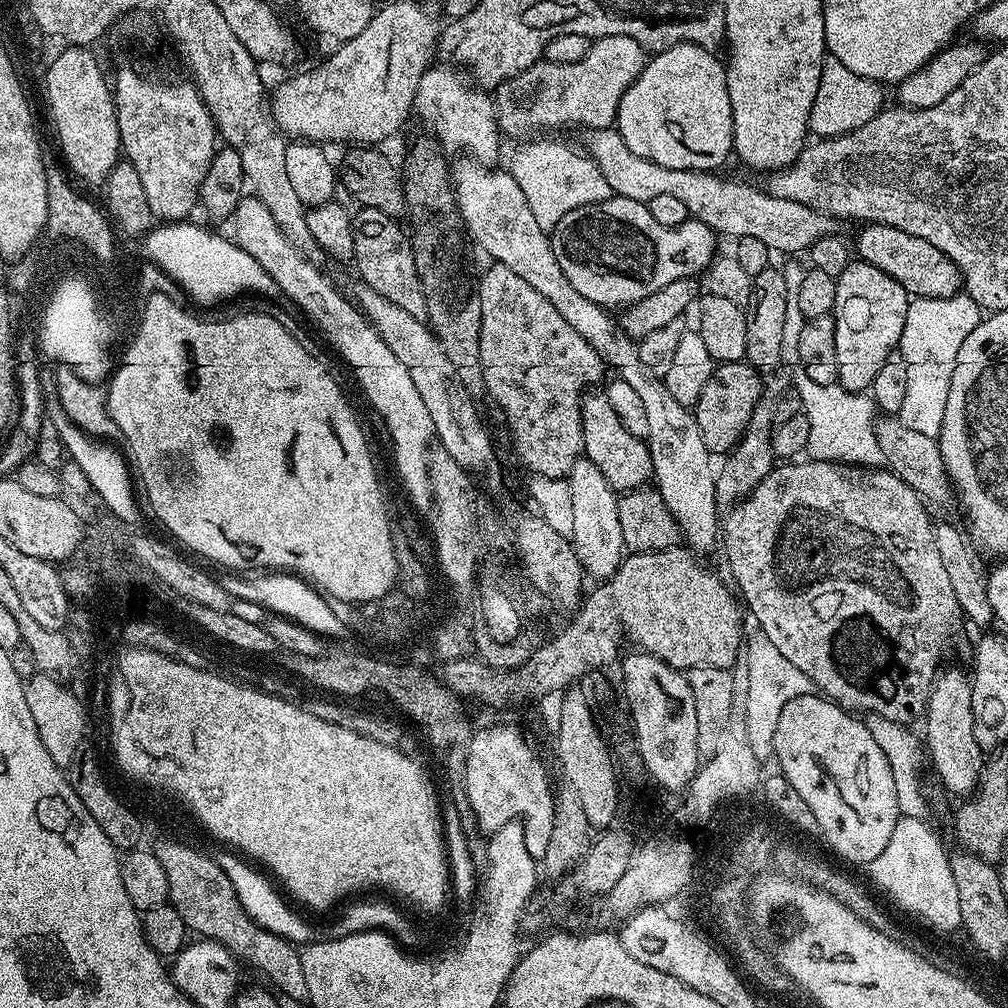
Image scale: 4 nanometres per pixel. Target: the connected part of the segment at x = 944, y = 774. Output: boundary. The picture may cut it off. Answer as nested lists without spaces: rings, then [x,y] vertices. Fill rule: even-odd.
[[[956,668],[949,672],[941,671],[932,683],[932,693],[928,696],[928,707],[923,717],[922,736],[926,741],[927,759],[936,767],[937,778],[959,798],[967,797],[975,790],[986,759],[985,753],[974,742],[974,710],[970,710],[971,689],[972,682],[967,671],[959,672]]]

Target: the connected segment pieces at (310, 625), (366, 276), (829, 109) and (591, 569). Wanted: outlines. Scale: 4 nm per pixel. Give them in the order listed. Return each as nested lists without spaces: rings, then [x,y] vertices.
[[[286,572],[256,574],[254,578],[234,578],[225,581],[226,591],[231,597],[244,599],[262,606],[269,613],[279,615],[323,638],[330,638],[347,631],[331,610],[327,599],[306,580]]]
[[[361,207],[352,221],[354,250],[352,260],[360,271],[359,279],[370,290],[374,290],[414,318],[427,317],[427,300],[419,272],[414,266],[414,251],[411,249],[409,233],[399,228],[397,221],[380,210]]]
[[[831,54],[827,55],[819,78],[818,93],[815,94],[814,106],[811,107],[809,131],[818,138],[831,138],[847,135],[860,128],[883,111],[886,102],[883,91],[885,89],[879,81],[854,74]]]
[[[591,458],[576,460],[568,472],[566,481],[574,508],[570,519],[572,549],[576,552],[578,562],[584,567],[585,573],[591,579],[593,576],[593,581],[603,582],[615,574],[626,557],[622,526],[618,522],[617,493],[608,485],[608,480],[602,478],[602,470],[594,466]]]

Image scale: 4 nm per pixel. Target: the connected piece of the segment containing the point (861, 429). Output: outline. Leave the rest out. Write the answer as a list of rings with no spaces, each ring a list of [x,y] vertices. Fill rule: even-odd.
[[[801,368],[793,371],[792,388],[810,422],[810,437],[804,451],[809,459],[868,468],[880,468],[887,463],[878,446],[875,427],[878,409],[873,398],[851,392],[838,382],[815,382]]]

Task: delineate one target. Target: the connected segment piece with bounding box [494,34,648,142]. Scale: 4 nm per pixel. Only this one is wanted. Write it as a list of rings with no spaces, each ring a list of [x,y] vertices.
[[[622,34],[593,39],[586,58],[578,62],[555,64],[541,59],[520,76],[496,87],[496,124],[507,139],[509,136],[515,142],[527,141],[547,128],[576,128],[579,124],[584,130],[611,128],[622,94],[636,81],[647,61],[647,51],[634,38]]]

